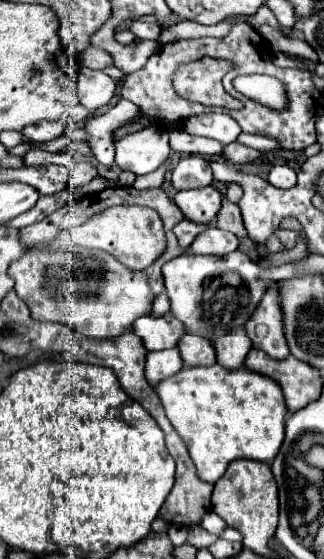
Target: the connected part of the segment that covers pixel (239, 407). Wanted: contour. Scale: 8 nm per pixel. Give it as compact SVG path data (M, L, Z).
M221 365L183 367L177 375L163 379L155 387L161 405L187 445L201 481L215 483L235 459L247 457L271 463L285 435L285 399L281 387L245 367L225 371Z

